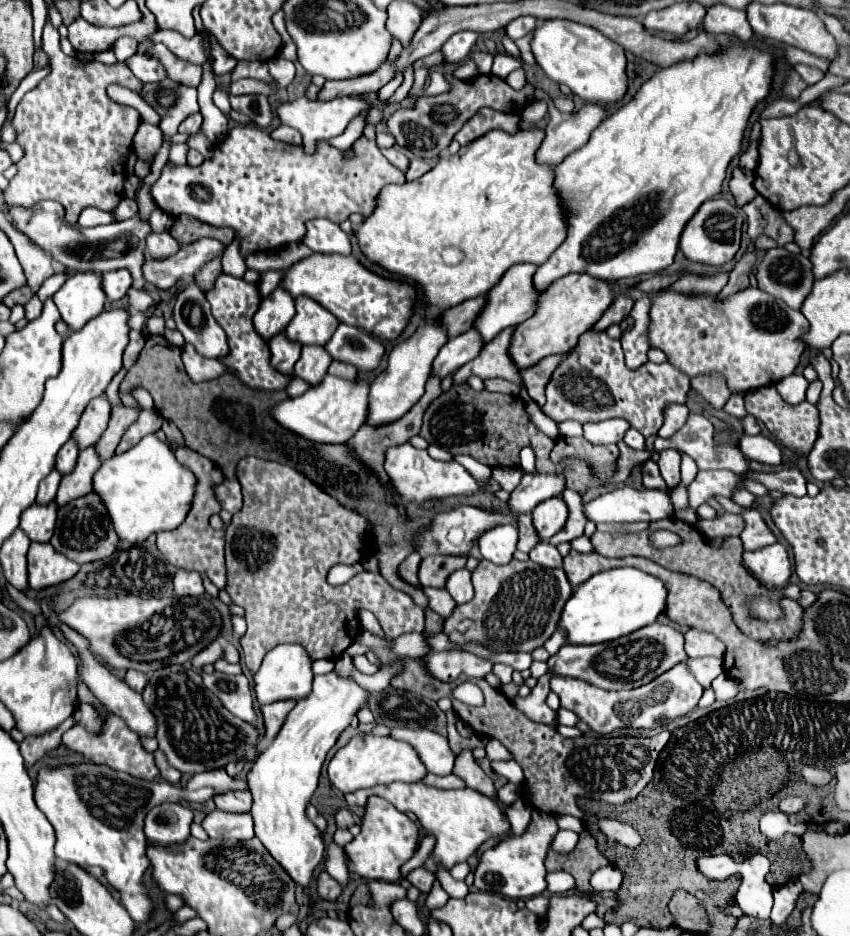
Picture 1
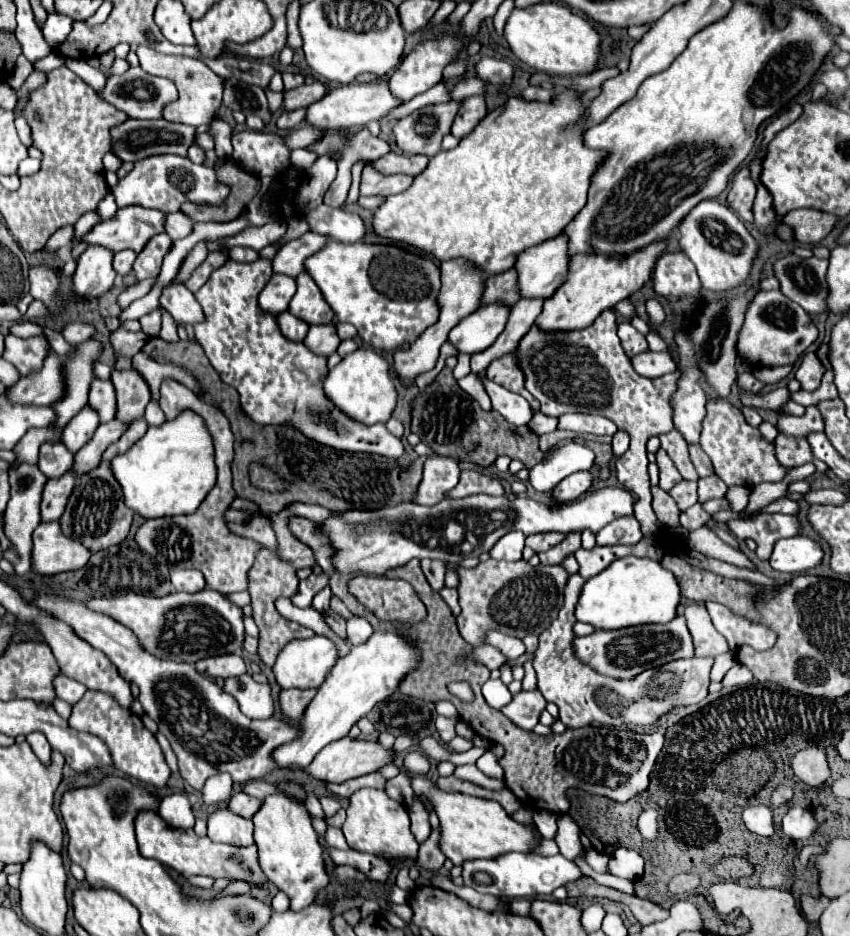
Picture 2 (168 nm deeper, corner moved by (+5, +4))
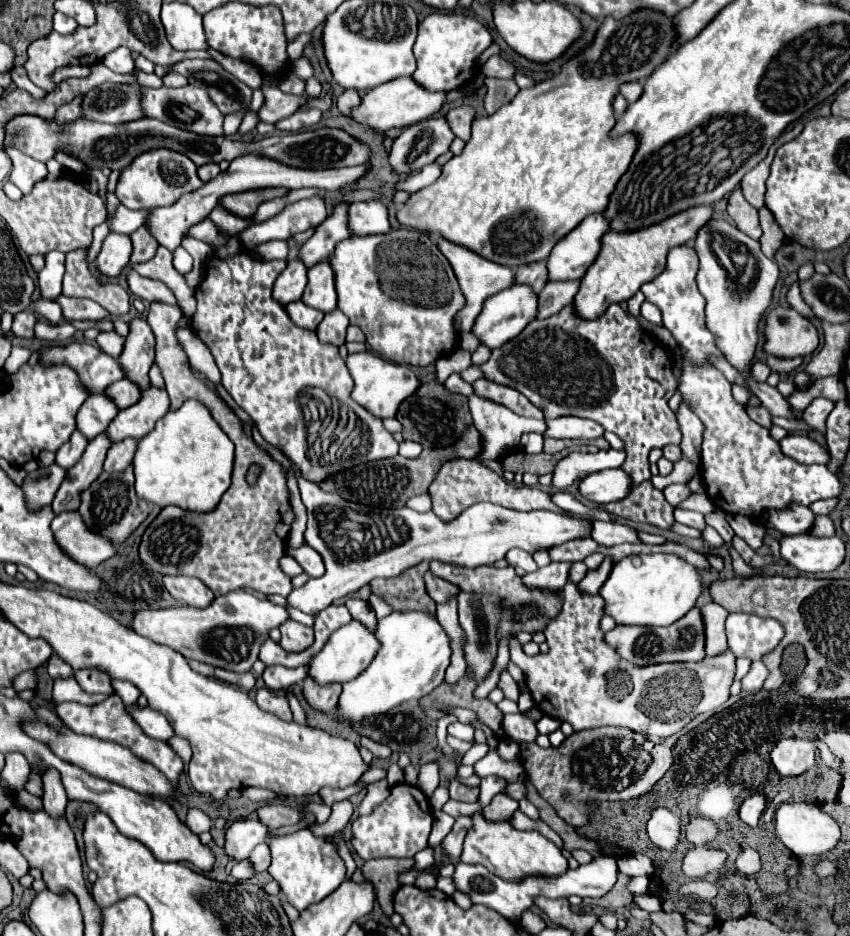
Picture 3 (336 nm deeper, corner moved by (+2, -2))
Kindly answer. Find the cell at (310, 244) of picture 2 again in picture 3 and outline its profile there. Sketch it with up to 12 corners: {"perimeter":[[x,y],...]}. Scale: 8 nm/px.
{"perimeter":[[347,204],[317,226],[301,246],[307,268],[329,258],[335,244],[351,236],[345,230]]}

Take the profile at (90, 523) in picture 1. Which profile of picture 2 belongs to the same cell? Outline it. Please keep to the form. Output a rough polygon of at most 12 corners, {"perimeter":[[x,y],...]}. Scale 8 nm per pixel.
{"perimeter":[[110,462],[82,474],[60,518],[92,552],[120,544],[134,512]]}

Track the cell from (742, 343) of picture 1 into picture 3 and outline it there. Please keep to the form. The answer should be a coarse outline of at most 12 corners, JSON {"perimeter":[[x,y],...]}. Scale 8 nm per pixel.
{"perimeter":[[779,304],[765,316],[763,352],[811,356],[817,328]]}

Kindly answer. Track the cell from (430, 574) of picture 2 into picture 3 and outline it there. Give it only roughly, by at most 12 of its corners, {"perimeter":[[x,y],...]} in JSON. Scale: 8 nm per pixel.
{"perimeter":[[425,572],[429,596],[439,604],[457,596],[457,586]]}

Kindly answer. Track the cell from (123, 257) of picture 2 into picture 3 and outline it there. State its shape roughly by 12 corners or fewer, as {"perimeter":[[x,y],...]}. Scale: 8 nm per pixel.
{"perimeter":[[145,226],[131,234],[131,264],[147,262],[157,250]]}

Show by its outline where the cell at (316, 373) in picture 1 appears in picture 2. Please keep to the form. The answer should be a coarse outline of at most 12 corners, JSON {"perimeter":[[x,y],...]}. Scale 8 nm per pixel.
{"perimeter":[[330,324],[310,326],[306,346],[330,356],[340,338]]}

